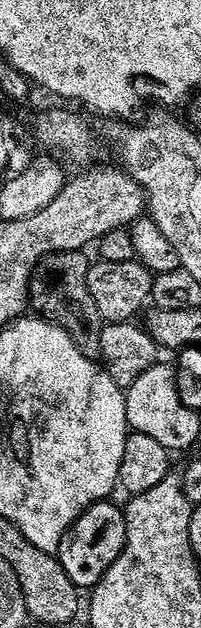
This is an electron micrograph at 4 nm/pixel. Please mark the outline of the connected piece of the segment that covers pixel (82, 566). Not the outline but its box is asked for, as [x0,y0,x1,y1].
[55,498,125,590]

